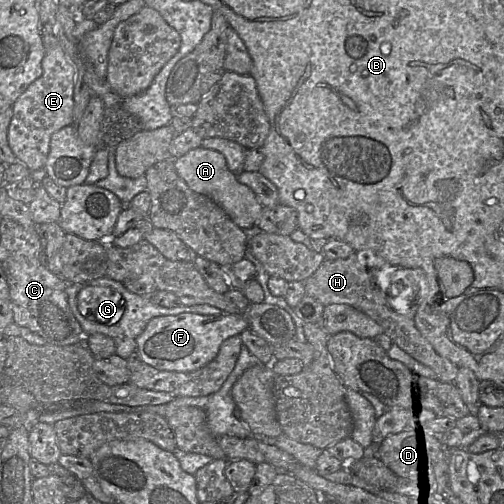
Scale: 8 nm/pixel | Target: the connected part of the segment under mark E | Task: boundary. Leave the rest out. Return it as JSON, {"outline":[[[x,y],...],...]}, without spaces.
{"outline":[[[43,30],[45,56],[43,73],[32,82],[12,105],[12,116],[8,127],[8,144],[20,163],[31,172],[44,168],[50,151],[51,136],[60,129],[77,123],[74,118],[75,63],[65,52],[61,41]]]}

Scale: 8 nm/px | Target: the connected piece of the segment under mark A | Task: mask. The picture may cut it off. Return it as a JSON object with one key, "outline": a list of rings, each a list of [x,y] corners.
{"outline":[[[202,146],[191,149],[175,160],[175,169],[191,190],[212,199],[238,227],[246,230],[257,225],[263,206],[254,191],[240,183],[238,178],[228,169],[222,153]]]}

